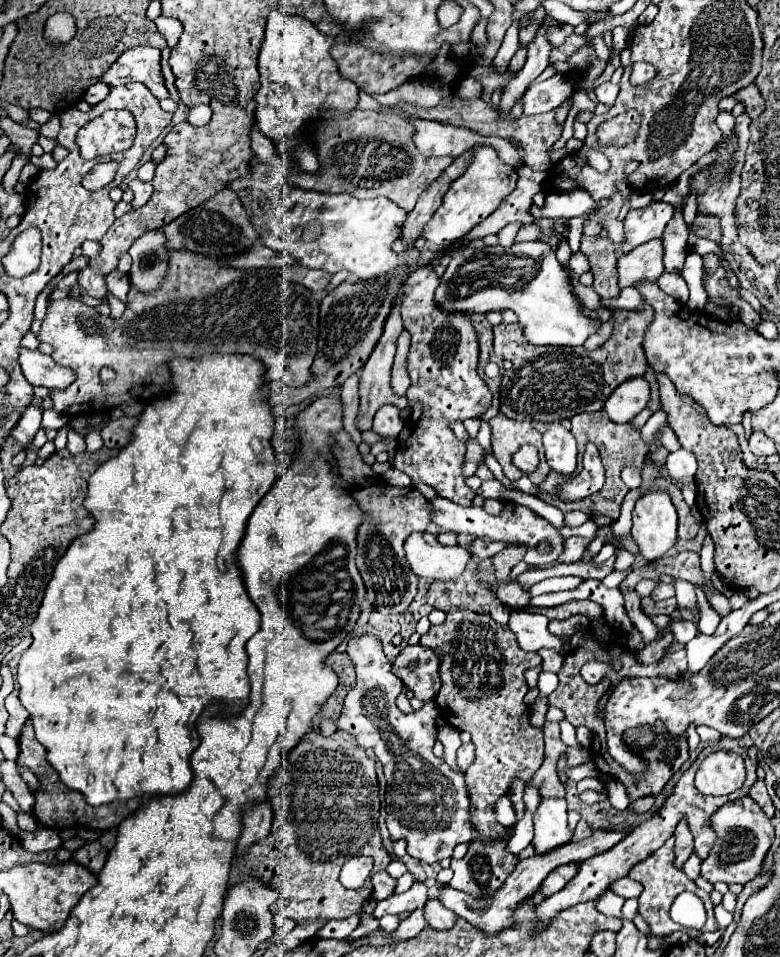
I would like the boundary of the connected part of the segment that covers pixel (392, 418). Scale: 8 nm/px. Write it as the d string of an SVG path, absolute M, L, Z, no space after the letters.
M393 404L381 406L373 418L373 430L381 434L383 438L395 438L403 428L403 422L399 418L399 408Z

